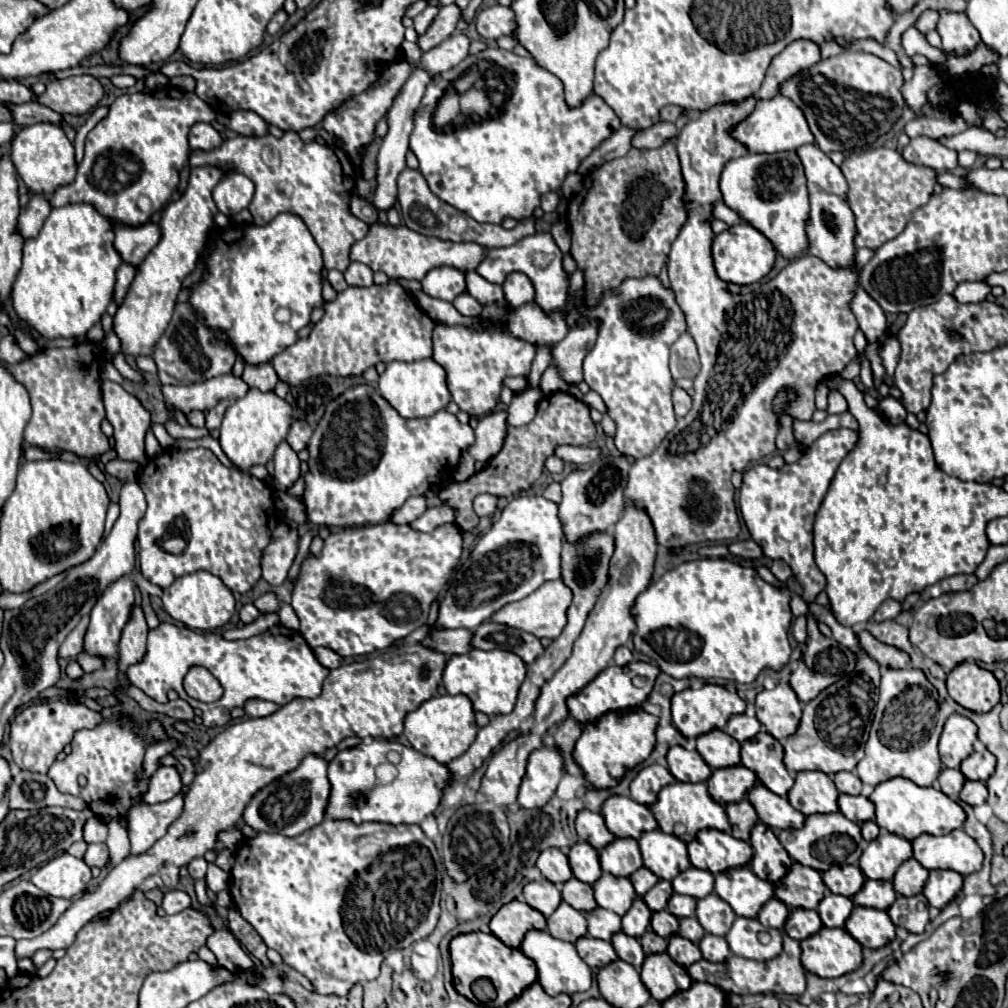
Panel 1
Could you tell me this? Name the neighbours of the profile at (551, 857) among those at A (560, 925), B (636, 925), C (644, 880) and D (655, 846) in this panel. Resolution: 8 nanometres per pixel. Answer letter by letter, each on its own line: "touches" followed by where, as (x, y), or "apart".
A: apart
B: apart
C: apart
D: apart

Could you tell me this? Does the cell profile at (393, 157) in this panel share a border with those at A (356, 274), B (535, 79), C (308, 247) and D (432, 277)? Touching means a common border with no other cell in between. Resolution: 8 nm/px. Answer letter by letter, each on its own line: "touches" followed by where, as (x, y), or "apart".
A: apart
B: touches (415, 111)
C: apart
D: apart

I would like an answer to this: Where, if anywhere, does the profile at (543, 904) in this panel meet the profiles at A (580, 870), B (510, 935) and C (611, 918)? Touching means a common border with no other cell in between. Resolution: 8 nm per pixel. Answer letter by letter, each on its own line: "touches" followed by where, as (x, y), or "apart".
A: apart
B: touches (533, 908)
C: apart

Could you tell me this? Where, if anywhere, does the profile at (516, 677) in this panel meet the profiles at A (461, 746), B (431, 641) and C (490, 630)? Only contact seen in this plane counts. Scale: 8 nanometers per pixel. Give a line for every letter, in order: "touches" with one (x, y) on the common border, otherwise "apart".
A: touches (465, 696)
B: touches (461, 653)
C: touches (503, 650)

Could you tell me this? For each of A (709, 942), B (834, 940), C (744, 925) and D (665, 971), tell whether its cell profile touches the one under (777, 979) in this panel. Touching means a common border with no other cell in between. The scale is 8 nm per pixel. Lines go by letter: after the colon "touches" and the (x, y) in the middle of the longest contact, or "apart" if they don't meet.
A: touches (716, 962)
B: touches (800, 957)
C: touches (760, 960)
D: touches (688, 974)

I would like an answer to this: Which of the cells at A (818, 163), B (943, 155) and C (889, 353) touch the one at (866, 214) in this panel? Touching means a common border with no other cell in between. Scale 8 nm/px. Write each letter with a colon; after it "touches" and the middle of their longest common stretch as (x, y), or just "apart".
A: touches (849, 206)
B: touches (917, 164)
C: apart

